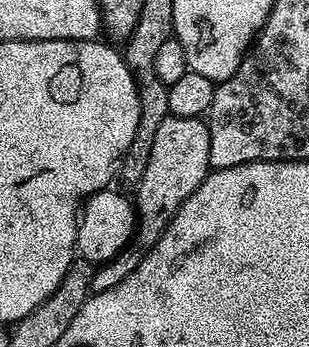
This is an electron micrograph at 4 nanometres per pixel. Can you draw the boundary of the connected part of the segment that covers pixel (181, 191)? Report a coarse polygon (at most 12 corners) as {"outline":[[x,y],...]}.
{"outline":[[204,118],[162,120],[134,190],[134,244],[97,265],[122,284],[210,173]]}

